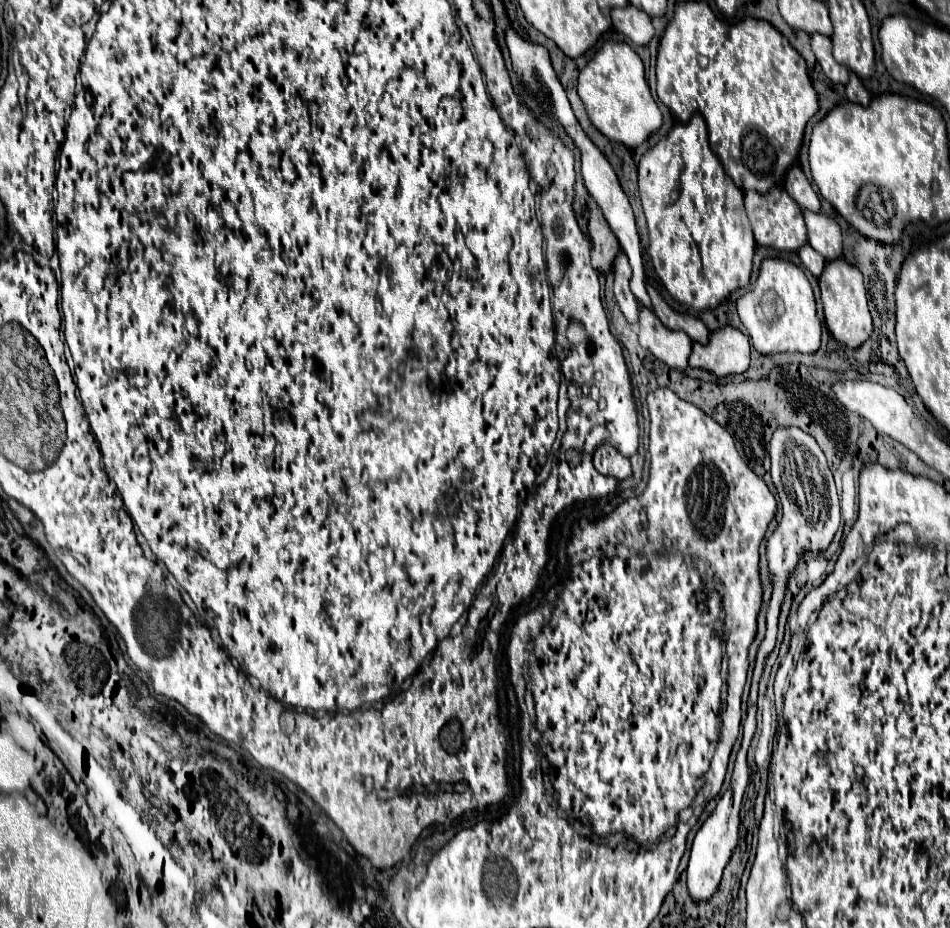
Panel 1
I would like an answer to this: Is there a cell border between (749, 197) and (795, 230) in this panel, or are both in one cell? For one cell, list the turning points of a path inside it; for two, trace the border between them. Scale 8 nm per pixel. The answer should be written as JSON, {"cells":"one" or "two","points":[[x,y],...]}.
{"cells":"one","points":[[787,216]]}

